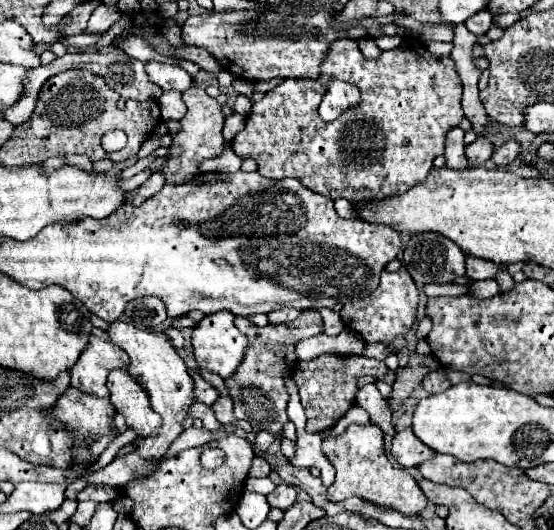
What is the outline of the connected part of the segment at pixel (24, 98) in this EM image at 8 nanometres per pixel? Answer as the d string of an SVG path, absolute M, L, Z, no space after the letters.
M110 50L110 52L78 52L78 54L66 52L64 56L56 58L54 62L50 62L50 64L46 64L46 66L38 66L38 68L28 70L28 72L26 72L26 78L24 78L24 92L22 92L20 100L18 100L16 104L4 108L4 110L2 110L2 116L4 116L8 122L12 122L12 124L24 122L24 120L30 116L30 112L34 110L36 96L38 96L42 84L44 84L48 78L52 78L52 76L64 72L64 70L70 70L70 68L90 70L92 74L104 78L104 82L106 82L112 90L116 90L120 96L124 96L124 98L132 98L132 100L158 100L160 94L162 94L162 90L160 90L156 84L152 84L152 82L148 80L148 76L146 76L146 72L144 72L144 64L142 64L140 60L136 60L136 58L130 58L128 54L124 54L124 52L120 52L120 50Z

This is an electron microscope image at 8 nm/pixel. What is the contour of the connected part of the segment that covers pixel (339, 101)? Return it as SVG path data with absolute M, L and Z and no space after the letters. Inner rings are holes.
M332 80L332 84L328 86L324 100L320 104L320 116L324 122L332 122L336 116L340 116L346 108L356 106L356 102L360 100L360 90L356 90L356 86L352 84L344 84L338 80Z

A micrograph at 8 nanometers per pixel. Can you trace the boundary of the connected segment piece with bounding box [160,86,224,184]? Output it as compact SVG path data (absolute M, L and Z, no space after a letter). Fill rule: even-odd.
M200 86L188 88L182 94L182 98L188 106L188 112L180 120L180 130L176 134L172 134L172 146L168 148L166 162L160 168L160 172L164 174L166 184L186 184L186 182L190 182L198 174L198 166L200 166L202 160L216 158L224 150L224 138L222 138L224 114L222 114L222 106L214 98L210 98L204 92L204 88L200 88Z

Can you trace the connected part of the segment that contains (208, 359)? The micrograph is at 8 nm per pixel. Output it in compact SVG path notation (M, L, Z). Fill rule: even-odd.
M228 310L216 312L216 314L208 314L204 316L192 332L192 350L194 350L194 358L198 368L208 368L216 374L220 374L222 378L232 376L232 372L236 370L236 364L240 364L240 358L244 358L244 334L240 334L240 330L234 326L234 314Z

